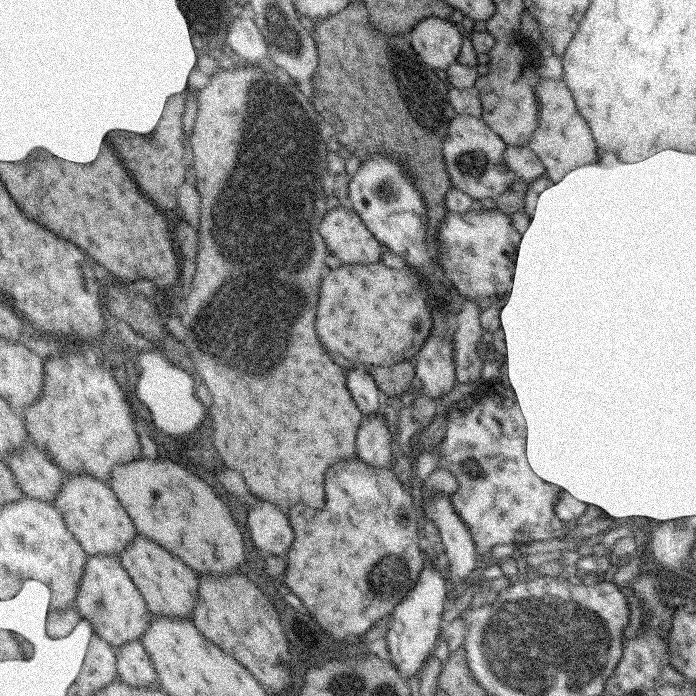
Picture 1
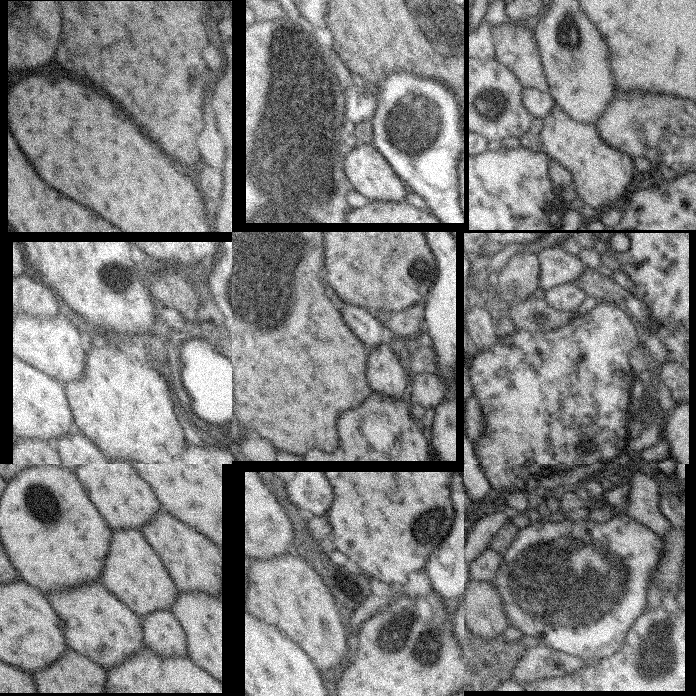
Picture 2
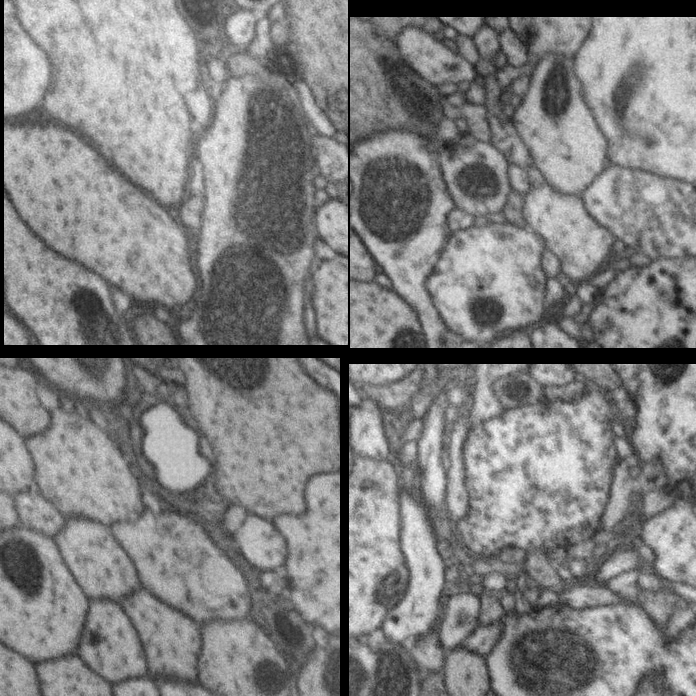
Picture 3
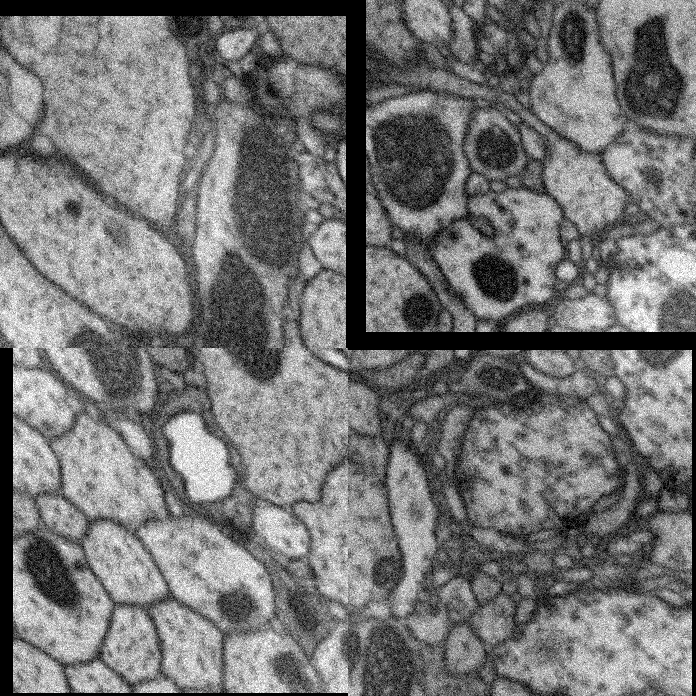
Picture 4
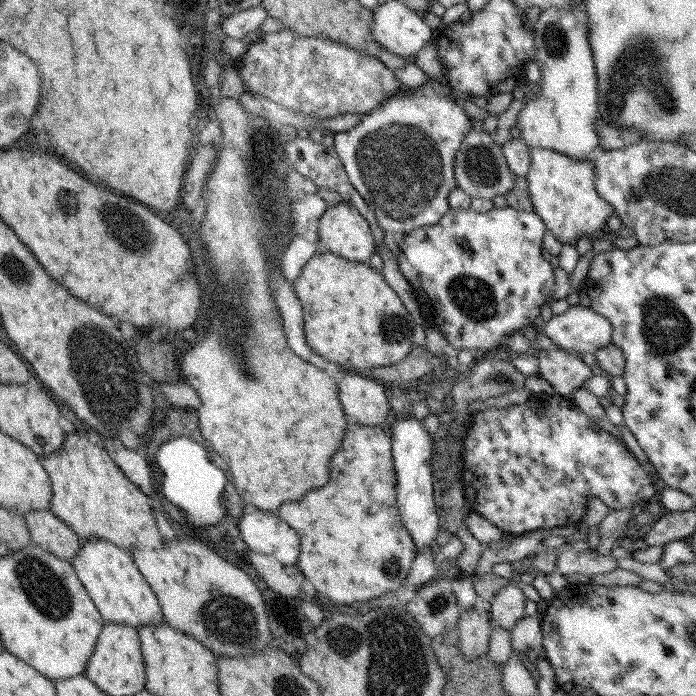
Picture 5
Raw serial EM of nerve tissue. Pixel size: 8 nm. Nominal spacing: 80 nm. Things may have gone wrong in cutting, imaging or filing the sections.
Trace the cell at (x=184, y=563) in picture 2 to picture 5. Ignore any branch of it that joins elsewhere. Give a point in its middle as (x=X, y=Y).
(x=182, y=671)

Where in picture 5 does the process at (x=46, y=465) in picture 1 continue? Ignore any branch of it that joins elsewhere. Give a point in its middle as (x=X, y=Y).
(x=48, y=532)

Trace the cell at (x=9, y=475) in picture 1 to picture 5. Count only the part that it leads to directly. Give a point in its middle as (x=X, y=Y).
(x=1, y=533)

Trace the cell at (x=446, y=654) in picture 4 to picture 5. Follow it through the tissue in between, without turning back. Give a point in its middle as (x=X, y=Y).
(x=475, y=626)

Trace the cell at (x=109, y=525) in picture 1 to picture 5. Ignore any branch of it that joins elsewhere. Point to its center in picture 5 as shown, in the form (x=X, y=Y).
(x=124, y=598)

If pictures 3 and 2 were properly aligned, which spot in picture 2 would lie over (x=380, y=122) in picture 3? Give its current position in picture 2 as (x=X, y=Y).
(x=401, y=43)

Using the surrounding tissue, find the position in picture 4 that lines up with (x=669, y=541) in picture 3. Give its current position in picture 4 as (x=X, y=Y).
(x=663, y=526)

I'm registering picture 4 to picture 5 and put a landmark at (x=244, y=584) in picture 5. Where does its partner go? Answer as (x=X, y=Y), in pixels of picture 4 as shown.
(x=257, y=581)

